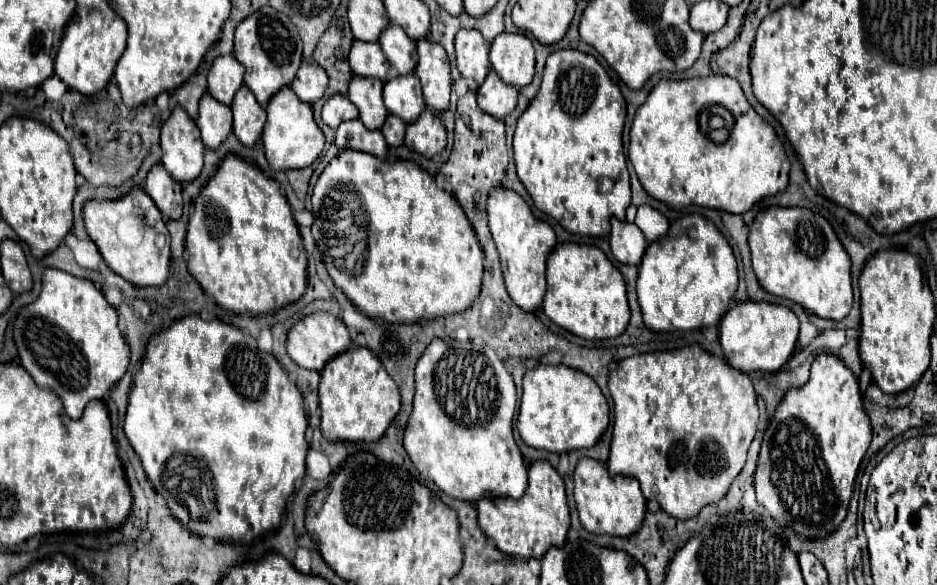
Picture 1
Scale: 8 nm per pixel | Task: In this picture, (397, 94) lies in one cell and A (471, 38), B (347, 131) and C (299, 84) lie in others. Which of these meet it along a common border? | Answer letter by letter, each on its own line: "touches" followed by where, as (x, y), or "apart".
A: apart
B: apart
C: apart

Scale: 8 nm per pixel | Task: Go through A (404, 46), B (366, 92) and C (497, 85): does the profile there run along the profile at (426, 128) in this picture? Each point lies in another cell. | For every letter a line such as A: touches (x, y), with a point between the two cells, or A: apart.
A: apart
B: apart
C: apart

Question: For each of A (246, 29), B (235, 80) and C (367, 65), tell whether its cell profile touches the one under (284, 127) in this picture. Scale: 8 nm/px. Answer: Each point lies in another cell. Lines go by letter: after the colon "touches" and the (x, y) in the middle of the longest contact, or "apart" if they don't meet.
A: touches (276, 93)
B: apart
C: apart

